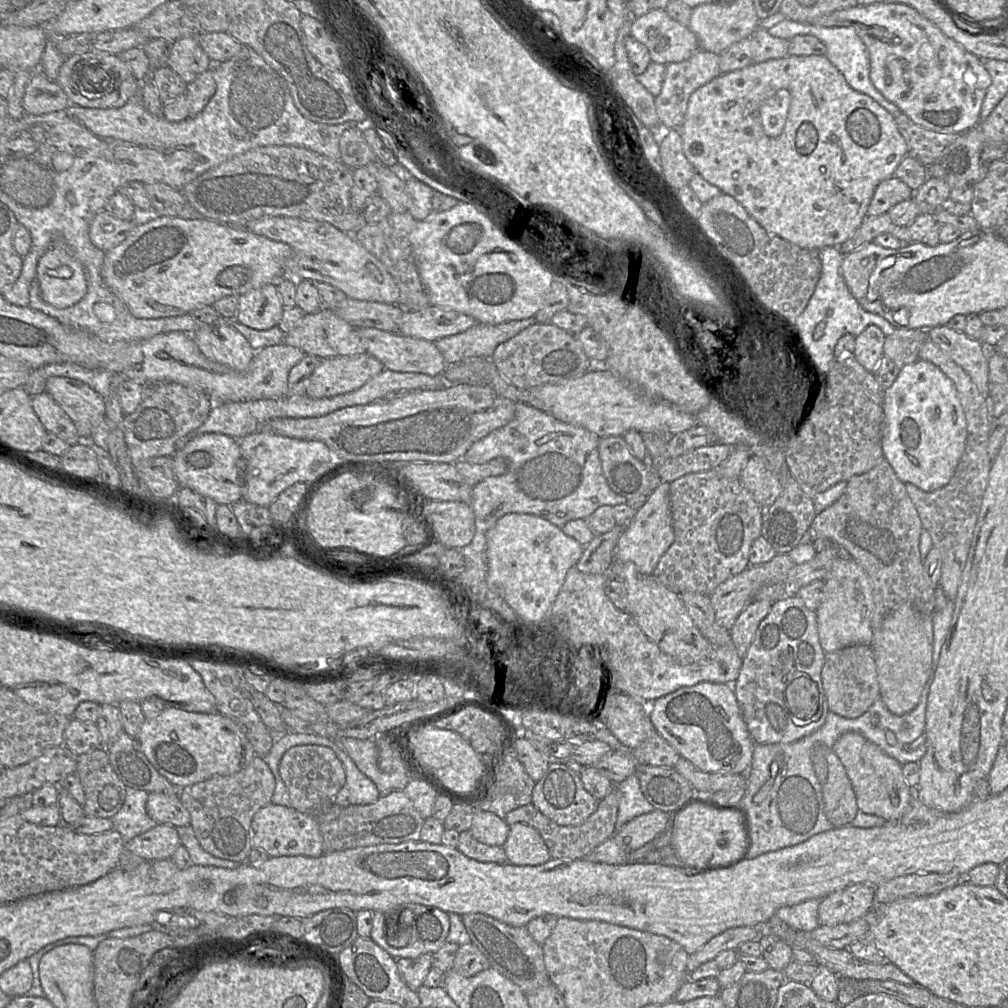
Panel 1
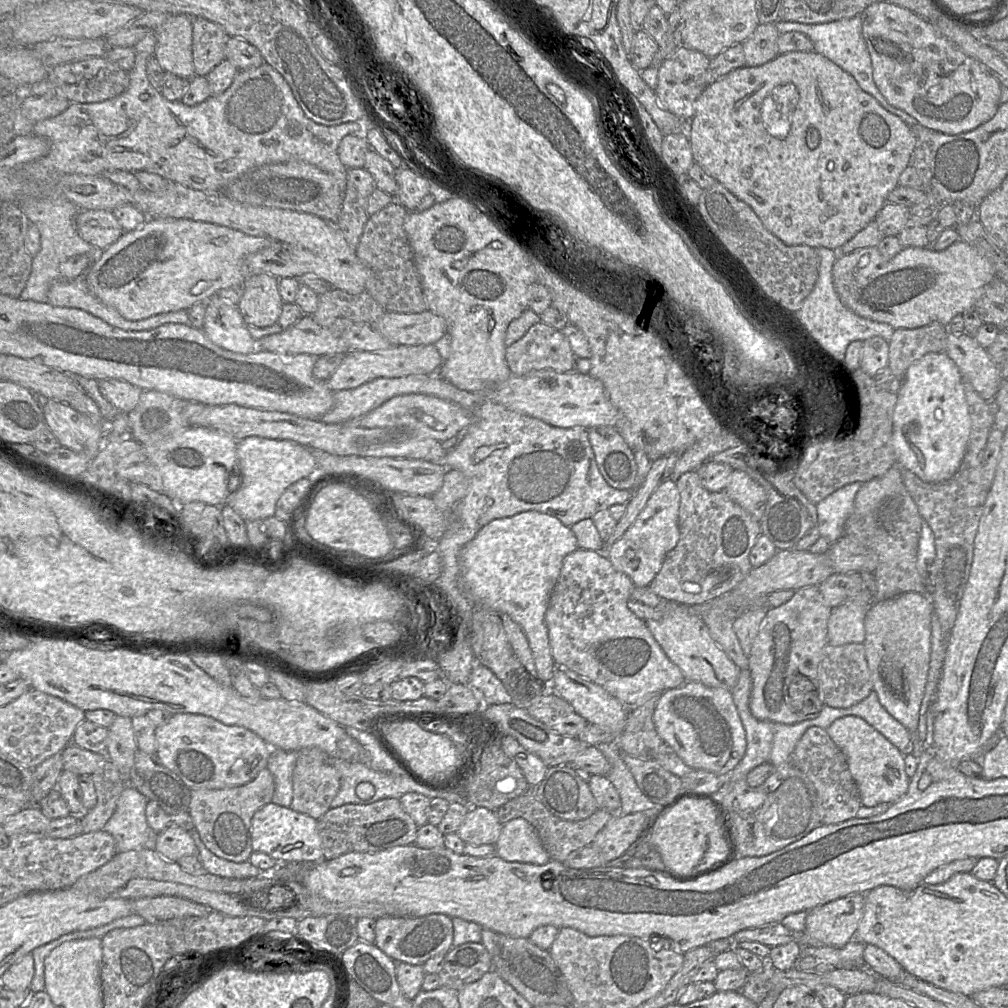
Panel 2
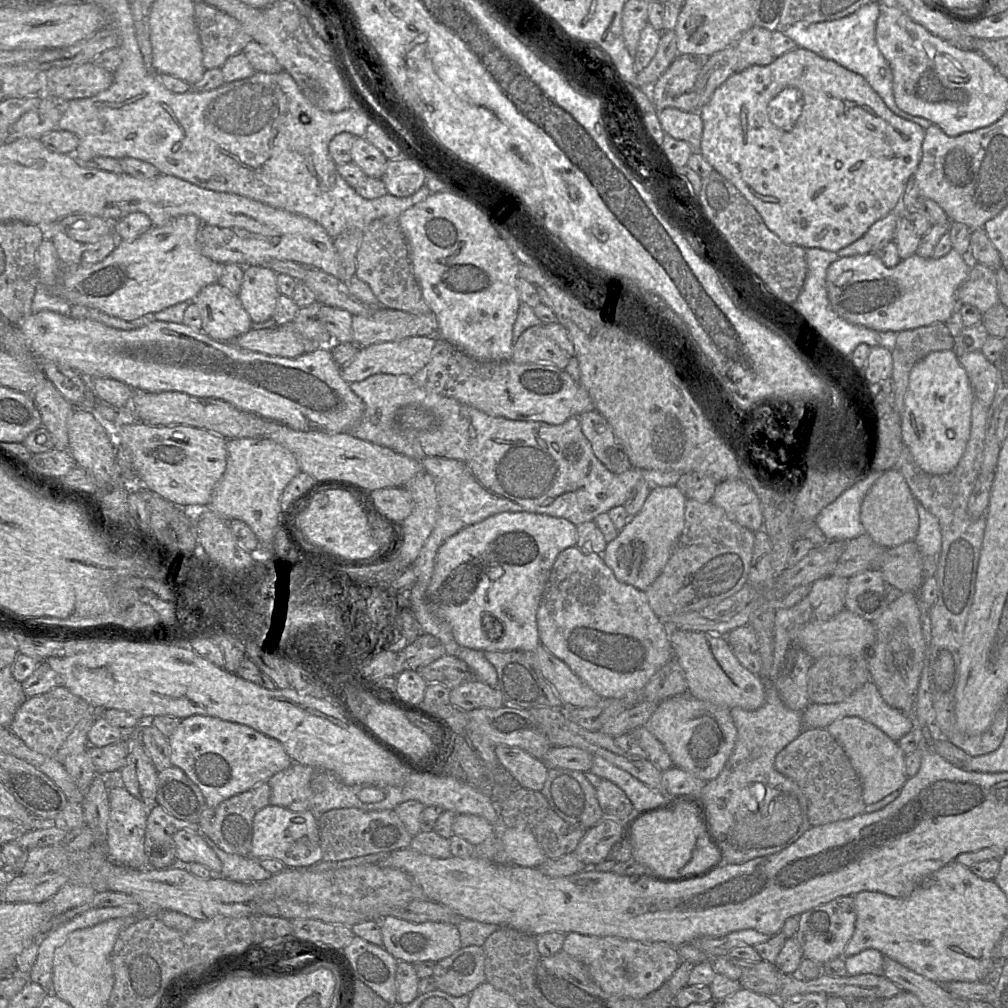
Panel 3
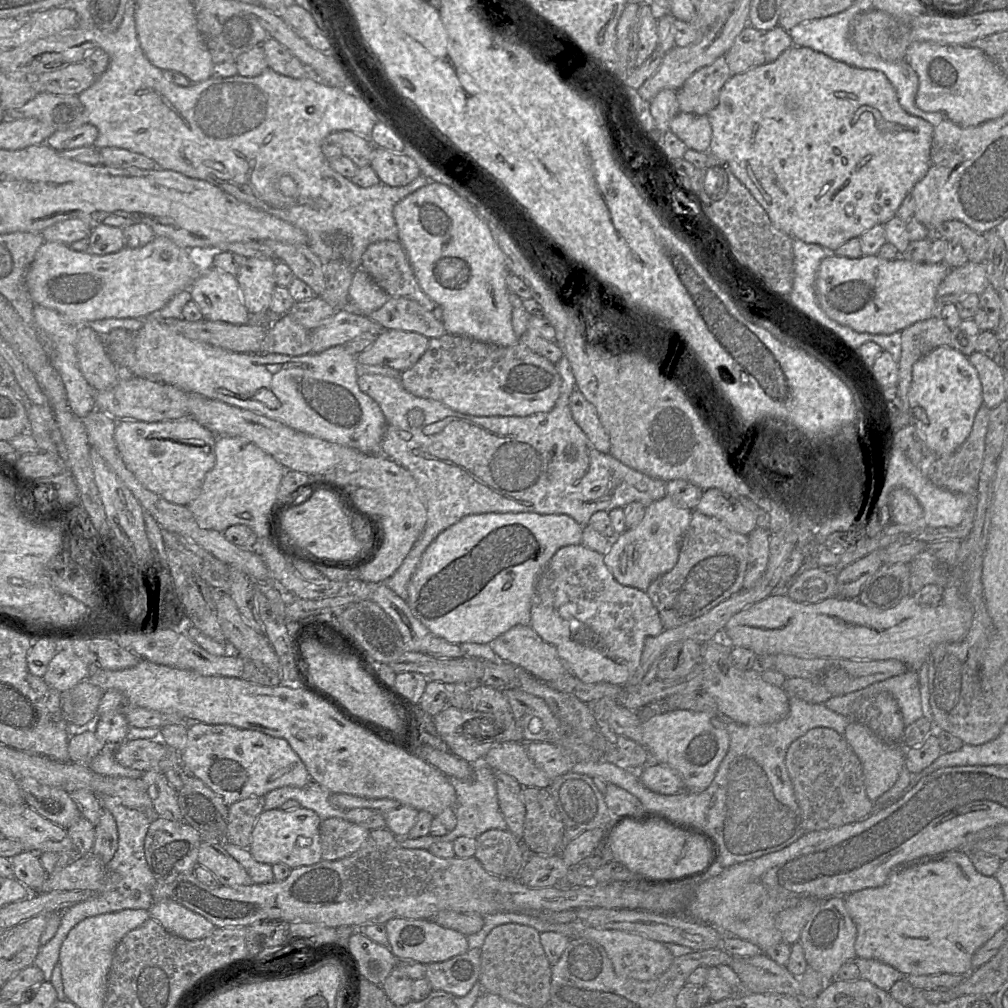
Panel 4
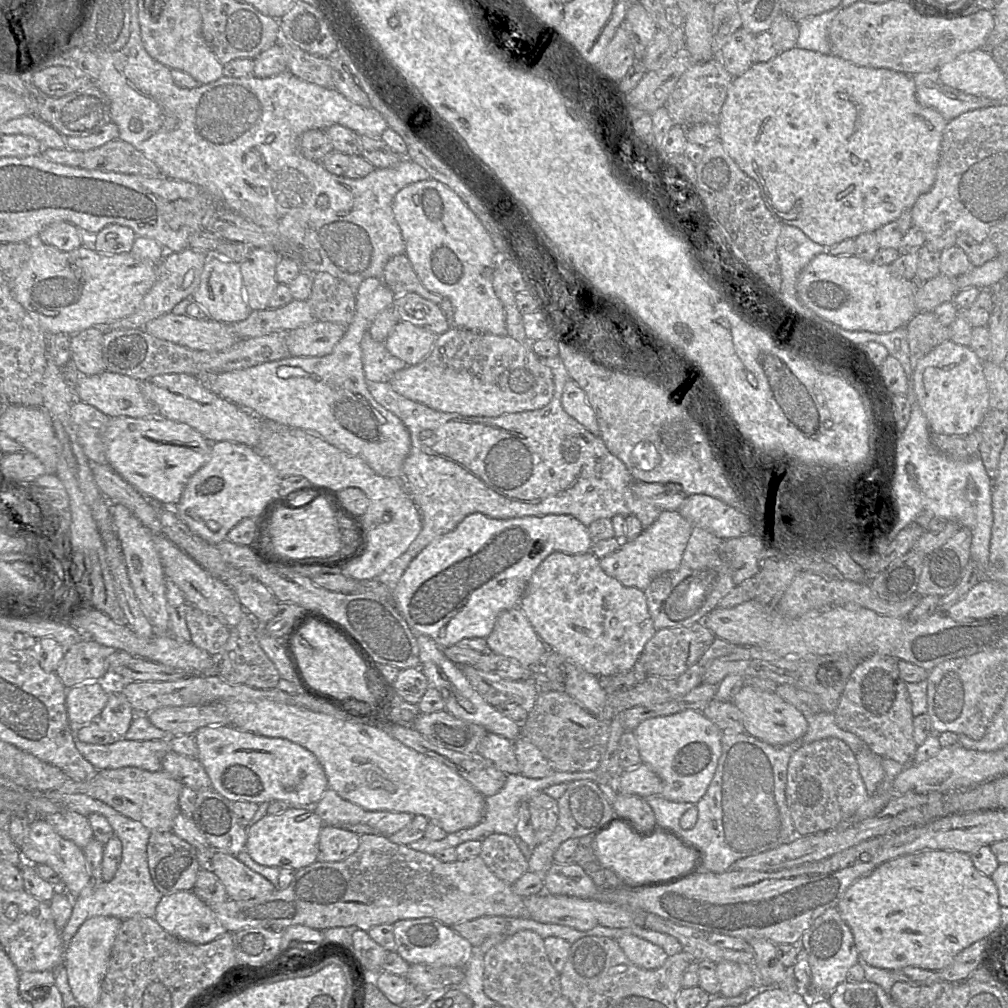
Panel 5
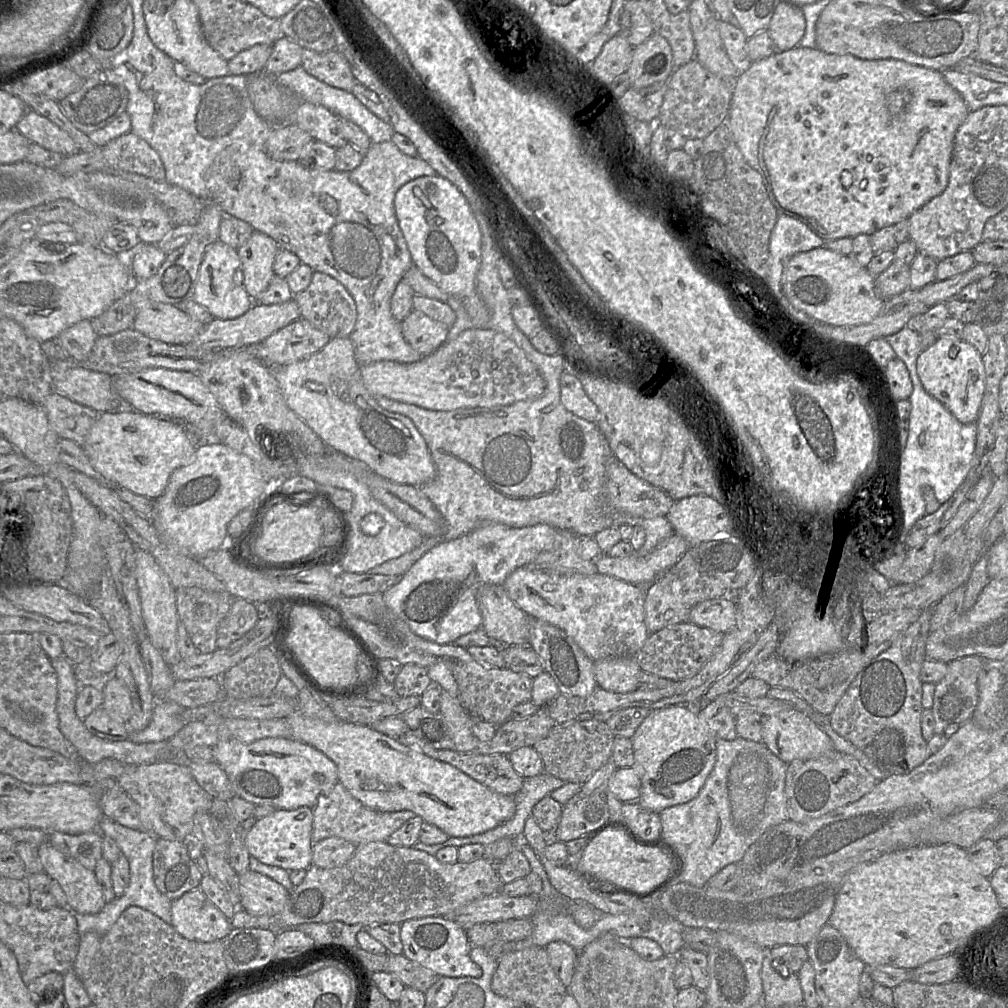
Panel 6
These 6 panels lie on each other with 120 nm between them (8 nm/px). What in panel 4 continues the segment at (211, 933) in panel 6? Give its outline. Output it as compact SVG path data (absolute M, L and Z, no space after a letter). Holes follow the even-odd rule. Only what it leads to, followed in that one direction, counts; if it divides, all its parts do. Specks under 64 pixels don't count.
M170 899L155 901L148 911L166 931L184 939L205 938L216 928L205 917Z

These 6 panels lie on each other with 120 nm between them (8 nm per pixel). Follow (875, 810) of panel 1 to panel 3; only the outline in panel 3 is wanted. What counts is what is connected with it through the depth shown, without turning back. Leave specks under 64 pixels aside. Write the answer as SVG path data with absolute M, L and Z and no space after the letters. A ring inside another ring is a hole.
M855 716L835 720L826 728L843 748L862 783L862 798L866 805L880 801L899 791L908 779L906 754L898 743L871 723Z

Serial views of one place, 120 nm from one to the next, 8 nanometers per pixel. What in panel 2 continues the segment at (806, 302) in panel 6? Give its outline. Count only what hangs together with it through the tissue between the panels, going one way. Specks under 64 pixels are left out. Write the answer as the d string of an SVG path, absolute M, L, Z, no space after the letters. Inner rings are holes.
M957 240L942 251L936 251L930 246L903 247L900 252L891 259L886 259L879 252L877 247L862 248L848 254L839 254L832 267L832 277L835 291L841 302L857 315L877 322L887 323L894 329L914 329L933 323L939 323L946 327L955 316L962 315L964 312L974 309L976 301L984 294L986 286L996 277L996 274L990 261L977 248L962 240Z

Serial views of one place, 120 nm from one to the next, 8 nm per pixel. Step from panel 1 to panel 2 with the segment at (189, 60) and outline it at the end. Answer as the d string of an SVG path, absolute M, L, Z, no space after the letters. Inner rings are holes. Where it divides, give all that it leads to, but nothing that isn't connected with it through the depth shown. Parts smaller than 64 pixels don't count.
M203 17L193 18L192 57L195 75L206 76L225 59L225 46L229 38L220 25Z

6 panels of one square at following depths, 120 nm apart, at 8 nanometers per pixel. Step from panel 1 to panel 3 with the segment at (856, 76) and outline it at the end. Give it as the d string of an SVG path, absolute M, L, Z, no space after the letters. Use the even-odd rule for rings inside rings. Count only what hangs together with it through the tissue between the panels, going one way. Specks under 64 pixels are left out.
M869 3L854 13L837 20L816 23L798 22L776 31L783 31L798 47L810 50L825 59L836 62L847 70L861 75L895 115L927 129L933 125L930 121L902 111L895 103L893 74L875 41L875 26L880 11L880 3Z

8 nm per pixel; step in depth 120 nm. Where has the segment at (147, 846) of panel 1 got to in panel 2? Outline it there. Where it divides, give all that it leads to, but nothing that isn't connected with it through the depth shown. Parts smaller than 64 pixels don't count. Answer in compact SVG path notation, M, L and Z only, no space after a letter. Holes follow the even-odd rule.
M169 827L155 837L155 847L162 857L177 862L183 856L197 856L198 849L188 831Z

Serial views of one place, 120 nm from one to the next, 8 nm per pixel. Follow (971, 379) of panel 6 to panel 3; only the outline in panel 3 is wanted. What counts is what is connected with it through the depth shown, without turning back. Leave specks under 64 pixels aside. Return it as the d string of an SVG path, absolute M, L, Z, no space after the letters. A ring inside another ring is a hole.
M954 350L931 352L911 369L901 418L902 441L926 473L951 472L963 456L971 432L975 394Z

